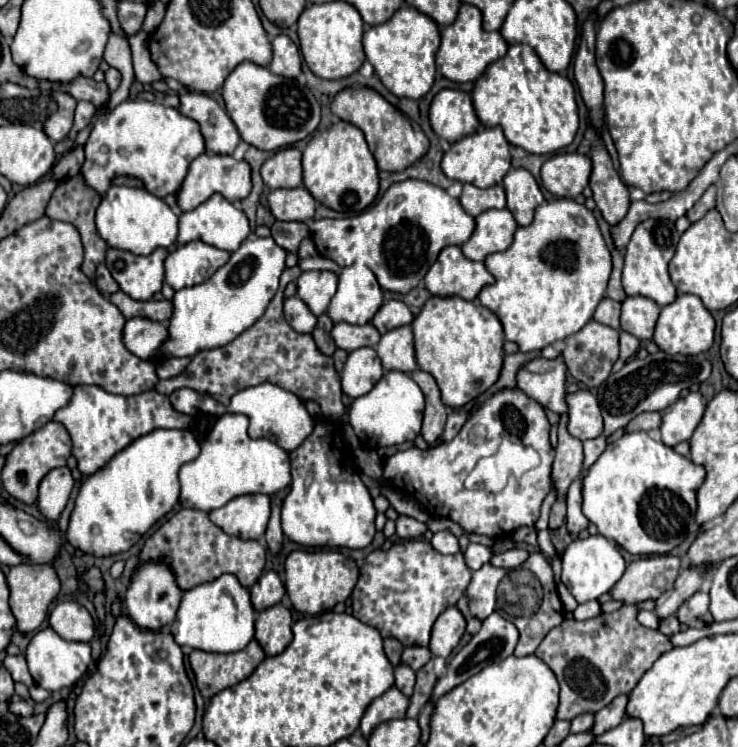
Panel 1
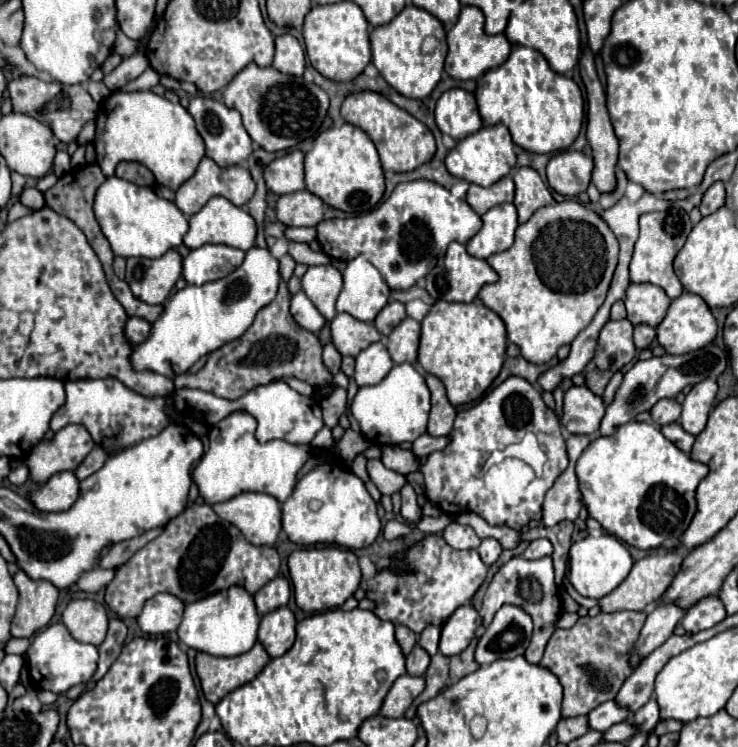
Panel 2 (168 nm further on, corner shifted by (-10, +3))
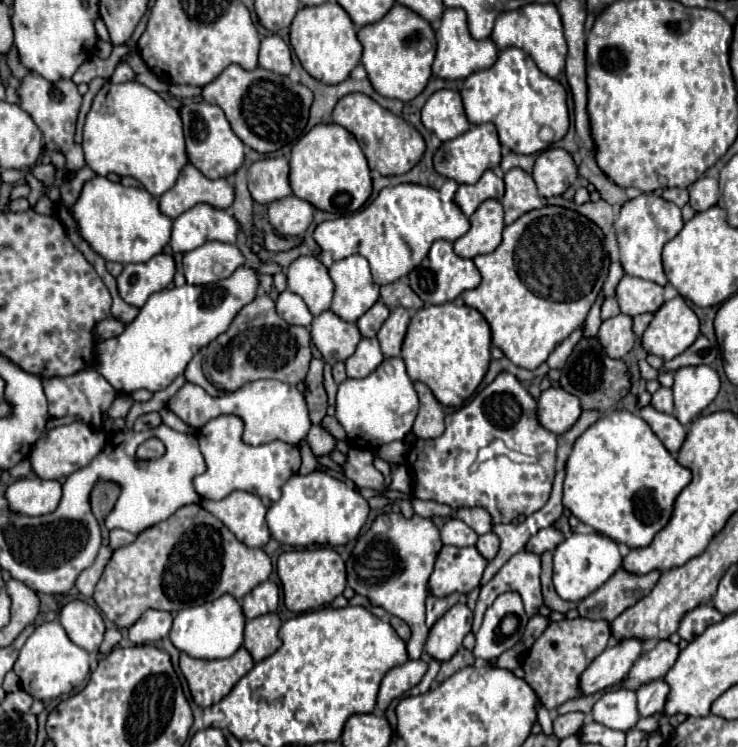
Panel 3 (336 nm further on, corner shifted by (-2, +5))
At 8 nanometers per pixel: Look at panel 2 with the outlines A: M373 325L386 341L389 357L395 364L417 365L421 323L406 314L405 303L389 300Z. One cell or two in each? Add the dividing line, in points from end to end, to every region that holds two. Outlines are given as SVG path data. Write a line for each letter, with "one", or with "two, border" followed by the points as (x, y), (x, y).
A: two, border (408, 317), (406, 316), (384, 339)

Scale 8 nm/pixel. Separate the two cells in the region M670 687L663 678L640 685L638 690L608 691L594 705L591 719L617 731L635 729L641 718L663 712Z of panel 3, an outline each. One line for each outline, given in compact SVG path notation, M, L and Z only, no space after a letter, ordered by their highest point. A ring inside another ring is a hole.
M660 678L640 685L635 692L639 713L641 718L645 718L663 712L670 694L670 687L666 680Z
M620 688L608 691L594 705L591 719L617 731L630 731L640 722L635 690Z

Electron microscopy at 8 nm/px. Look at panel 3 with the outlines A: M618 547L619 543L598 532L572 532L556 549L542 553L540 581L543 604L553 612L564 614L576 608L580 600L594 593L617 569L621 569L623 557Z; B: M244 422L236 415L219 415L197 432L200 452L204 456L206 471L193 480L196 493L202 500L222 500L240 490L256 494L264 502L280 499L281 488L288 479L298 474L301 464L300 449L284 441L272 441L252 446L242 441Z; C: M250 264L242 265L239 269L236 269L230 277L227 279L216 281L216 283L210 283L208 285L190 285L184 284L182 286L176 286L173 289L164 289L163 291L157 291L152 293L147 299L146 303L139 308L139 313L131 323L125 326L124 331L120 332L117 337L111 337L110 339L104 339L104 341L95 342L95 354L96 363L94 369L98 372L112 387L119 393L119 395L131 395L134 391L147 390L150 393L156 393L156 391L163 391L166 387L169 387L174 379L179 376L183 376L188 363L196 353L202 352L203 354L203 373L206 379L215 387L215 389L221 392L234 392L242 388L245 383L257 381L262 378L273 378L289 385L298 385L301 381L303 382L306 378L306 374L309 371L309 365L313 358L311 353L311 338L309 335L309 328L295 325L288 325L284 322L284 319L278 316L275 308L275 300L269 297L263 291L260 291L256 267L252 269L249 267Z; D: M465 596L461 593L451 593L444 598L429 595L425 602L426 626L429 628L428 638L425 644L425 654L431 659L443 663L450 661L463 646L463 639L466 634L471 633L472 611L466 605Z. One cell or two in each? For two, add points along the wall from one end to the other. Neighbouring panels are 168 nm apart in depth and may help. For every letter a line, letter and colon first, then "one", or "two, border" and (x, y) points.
A: two, border (553, 551), (551, 577), (553, 588), (562, 598), (575, 604)
B: one
C: two, border (259, 291), (237, 312), (229, 326), (218, 334), (203, 351)
D: two, border (464, 600), (454, 604), (429, 628)

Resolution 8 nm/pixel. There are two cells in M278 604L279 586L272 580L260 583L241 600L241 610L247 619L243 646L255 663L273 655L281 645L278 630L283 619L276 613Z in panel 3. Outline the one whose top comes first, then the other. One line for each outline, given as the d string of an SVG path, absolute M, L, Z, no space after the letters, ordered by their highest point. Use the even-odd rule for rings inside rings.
M272 580L264 581L249 591L241 600L241 610L247 620L277 611L279 604L279 586Z
M276 612L247 620L243 646L255 663L260 663L279 649L278 630L282 624L283 619Z

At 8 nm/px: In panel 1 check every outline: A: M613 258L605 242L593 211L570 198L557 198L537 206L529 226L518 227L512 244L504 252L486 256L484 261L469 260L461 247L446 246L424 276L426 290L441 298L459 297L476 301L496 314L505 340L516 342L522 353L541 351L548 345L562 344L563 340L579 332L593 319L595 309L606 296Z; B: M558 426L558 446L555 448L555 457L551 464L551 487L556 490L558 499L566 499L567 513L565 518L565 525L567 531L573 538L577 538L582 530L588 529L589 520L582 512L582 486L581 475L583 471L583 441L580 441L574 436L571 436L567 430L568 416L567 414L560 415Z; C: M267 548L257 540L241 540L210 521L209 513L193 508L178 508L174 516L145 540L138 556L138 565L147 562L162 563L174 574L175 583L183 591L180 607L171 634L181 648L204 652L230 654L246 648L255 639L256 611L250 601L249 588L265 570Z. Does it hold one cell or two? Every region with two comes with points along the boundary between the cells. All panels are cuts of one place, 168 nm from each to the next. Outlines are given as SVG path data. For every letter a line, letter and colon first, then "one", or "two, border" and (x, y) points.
A: two, border (484, 261), (485, 269), (494, 280), (477, 294), (476, 300)
B: two, border (580, 479), (577, 478), (568, 487), (565, 498)
C: two, border (248, 589), (232, 574), (224, 573), (213, 580), (198, 583), (183, 592)

